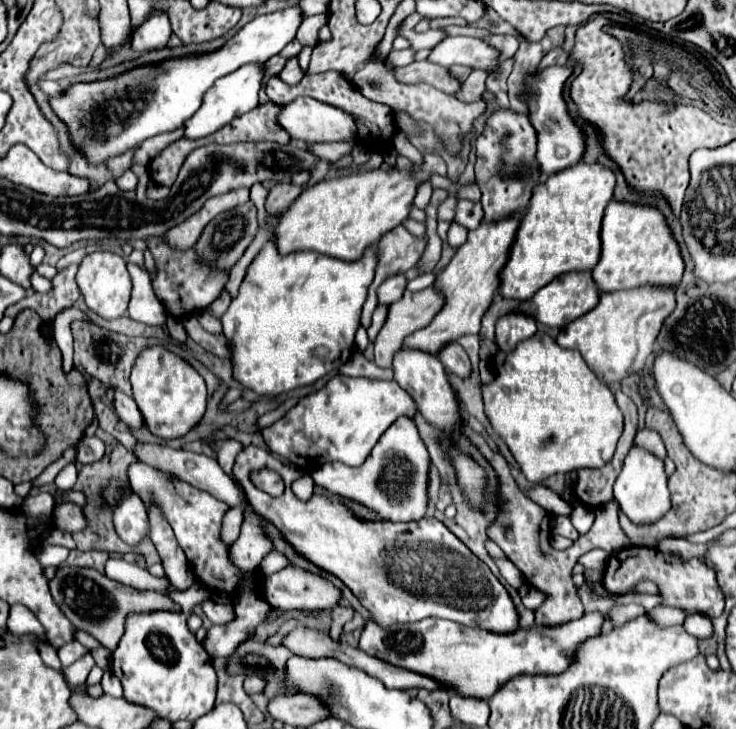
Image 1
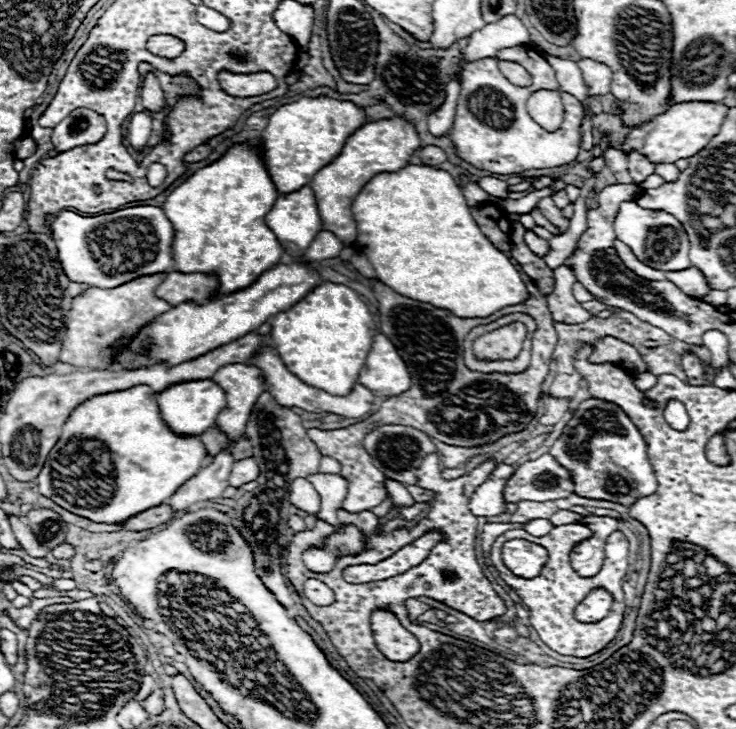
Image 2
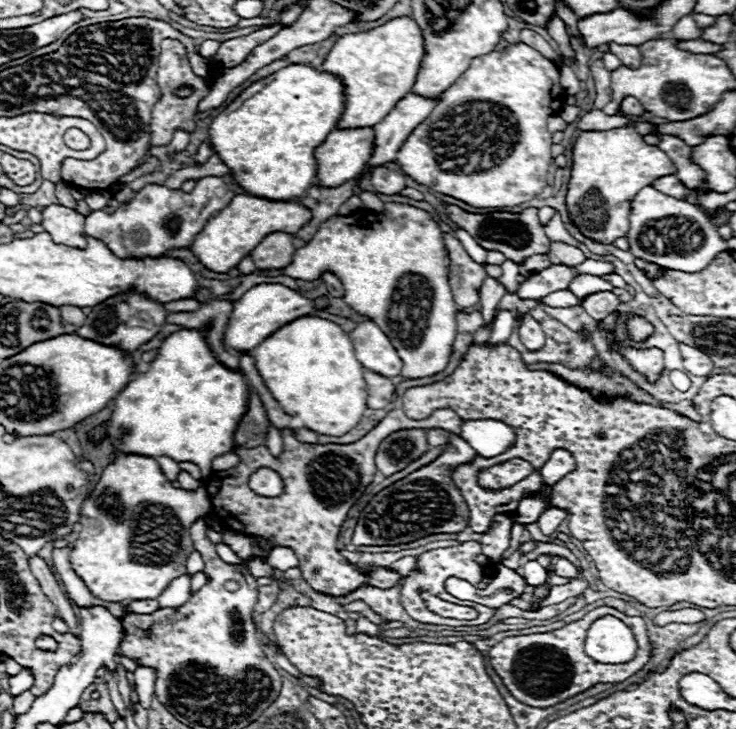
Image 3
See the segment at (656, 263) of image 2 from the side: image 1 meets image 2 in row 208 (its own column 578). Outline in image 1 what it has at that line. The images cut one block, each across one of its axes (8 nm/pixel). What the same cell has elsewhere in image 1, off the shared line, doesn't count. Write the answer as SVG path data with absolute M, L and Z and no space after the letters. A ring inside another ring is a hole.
M586 612L582 618L558 626L534 624L528 630L518 628L512 634L466 628L440 618L424 618L414 624L394 624L390 628L382 628L370 620L362 630L360 648L392 666L430 676L432 680L446 684L444 690L488 700L502 684L506 684L506 680L512 680L514 676L558 676L574 664L574 654L582 642L600 636L602 624L602 612Z

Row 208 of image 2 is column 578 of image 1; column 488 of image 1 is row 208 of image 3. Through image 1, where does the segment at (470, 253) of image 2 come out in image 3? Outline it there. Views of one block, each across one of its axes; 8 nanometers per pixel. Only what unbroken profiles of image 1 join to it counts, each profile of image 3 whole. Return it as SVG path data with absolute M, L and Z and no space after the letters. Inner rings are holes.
M388 202L382 212L362 210L348 216L328 218L314 238L294 252L292 262L284 268L284 274L308 282L320 278L324 272L336 274L344 286L344 302L358 314L368 316L388 334L388 338L392 338L392 344L404 362L402 376L424 378L438 374L448 364L456 338L456 314L460 312L448 284L450 258L442 236L444 232L440 224L426 210L410 204Z

